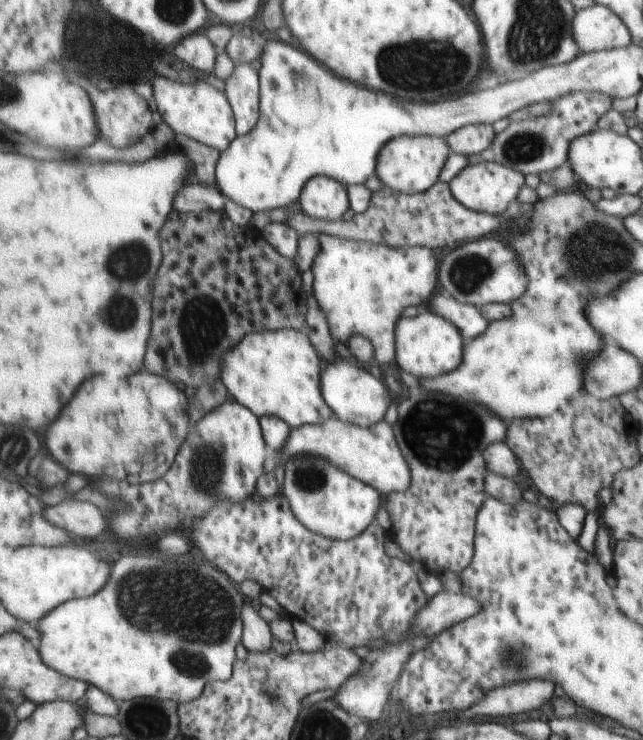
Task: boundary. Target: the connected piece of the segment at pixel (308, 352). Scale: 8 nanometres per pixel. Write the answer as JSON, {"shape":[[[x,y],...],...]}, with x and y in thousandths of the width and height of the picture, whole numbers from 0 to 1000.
{"shape":[[[446,442],[445,446],[395,447],[395,451],[384,451],[369,466],[345,477],[344,495],[342,515],[351,523],[358,541],[364,538],[372,547],[381,549],[401,565],[426,561],[445,570],[451,578],[467,578],[519,562],[518,554],[504,543],[496,523],[496,505],[505,492],[485,468],[476,442]]]}

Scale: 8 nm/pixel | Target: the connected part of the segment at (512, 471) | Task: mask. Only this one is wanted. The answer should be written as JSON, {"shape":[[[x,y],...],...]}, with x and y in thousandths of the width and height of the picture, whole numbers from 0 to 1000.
{"shape":[[[768,593],[762,596],[750,609],[754,631],[764,639],[790,645],[792,647],[806,647],[806,624],[796,608],[784,600],[784,595]]]}

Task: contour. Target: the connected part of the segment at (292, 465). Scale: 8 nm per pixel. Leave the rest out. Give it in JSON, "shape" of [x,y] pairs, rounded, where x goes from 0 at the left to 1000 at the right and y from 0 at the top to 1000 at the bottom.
{"shape":[[[463,618],[457,623],[446,623],[442,630],[443,654],[437,658],[437,666],[445,672],[460,703],[484,720],[529,730],[557,724],[583,703],[588,685],[594,685],[594,669],[586,662],[501,620]]]}

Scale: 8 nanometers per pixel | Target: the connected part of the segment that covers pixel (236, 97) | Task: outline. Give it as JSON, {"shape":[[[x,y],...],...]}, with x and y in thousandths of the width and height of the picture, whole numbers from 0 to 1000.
{"shape":[[[389,84],[367,88],[361,101],[348,109],[348,127],[364,153],[369,185],[390,177],[403,164],[403,97],[389,88]]]}

